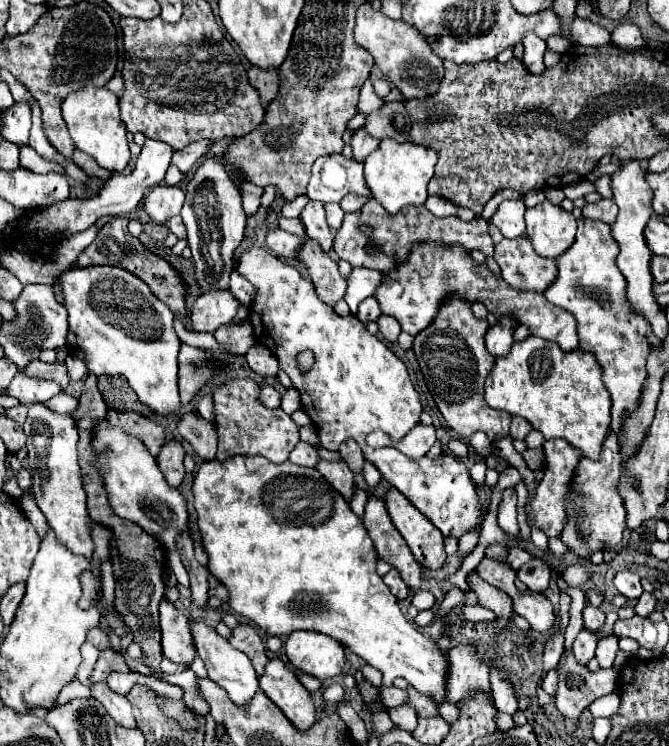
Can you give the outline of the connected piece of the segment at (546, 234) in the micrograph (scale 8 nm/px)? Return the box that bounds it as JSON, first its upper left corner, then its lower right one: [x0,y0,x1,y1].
[525,200,577,258]

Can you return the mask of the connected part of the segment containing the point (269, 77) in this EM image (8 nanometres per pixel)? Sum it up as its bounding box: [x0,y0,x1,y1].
[247,66,279,106]

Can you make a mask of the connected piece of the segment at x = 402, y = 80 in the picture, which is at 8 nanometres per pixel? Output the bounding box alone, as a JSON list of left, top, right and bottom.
[355,2,445,100]

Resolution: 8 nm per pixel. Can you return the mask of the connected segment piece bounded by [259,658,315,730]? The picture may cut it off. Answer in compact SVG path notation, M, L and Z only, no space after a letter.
M279 658L267 662L263 676L259 678L259 688L267 698L271 698L283 714L301 730L313 726L315 708L311 702L311 694L299 682L293 668Z

